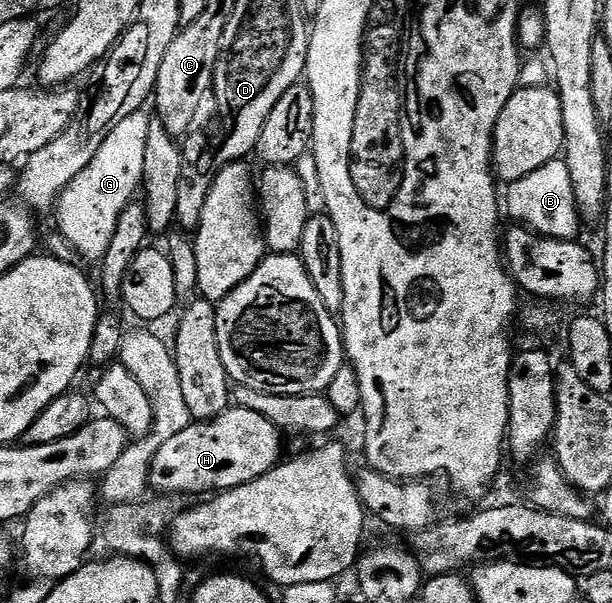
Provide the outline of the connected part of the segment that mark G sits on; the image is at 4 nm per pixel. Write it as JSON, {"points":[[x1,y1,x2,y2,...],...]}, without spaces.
{"points":[[146,108,133,111,129,115,120,117,117,124,111,128,109,135,101,143,97,155,93,155,93,163,65,187,65,191,58,199,57,214,59,213,58,232,75,248,76,254,87,261,102,262,103,256,109,251,109,243,113,243,113,233,117,231,117,221,125,207,136,200,143,184,145,171,145,139,149,139,149,127,153,120,152,114,147,114]]}

